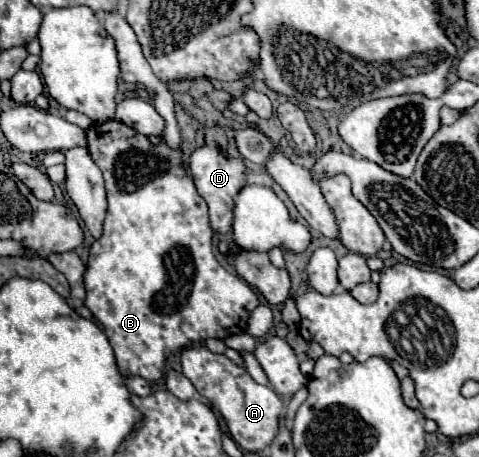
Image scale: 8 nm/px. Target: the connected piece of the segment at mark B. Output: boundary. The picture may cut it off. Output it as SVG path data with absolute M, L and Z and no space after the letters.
M116 119L104 121L104 123L94 123L90 129L86 129L86 141L88 141L88 153L90 153L92 161L96 161L96 165L100 167L100 171L104 175L108 209L106 209L106 219L104 219L104 235L102 235L102 239L96 239L92 249L90 249L90 259L88 259L88 267L86 267L86 275L84 275L84 283L86 283L86 303L84 305L92 311L94 319L100 321L102 331L106 333L106 337L114 349L120 373L124 377L140 375L148 381L158 381L164 377L164 361L174 349L180 351L186 345L200 343L200 341L210 339L210 337L226 339L230 335L242 333L242 327L240 327L242 317L240 315L250 315L254 311L254 307L260 305L260 301L258 301L258 295L252 291L252 287L244 279L240 279L234 273L228 273L216 261L216 257L212 253L214 233L210 229L208 207L206 207L206 201L198 195L194 181L190 179L190 175L186 173L186 169L182 165L182 149L168 147L164 139L160 139L160 143L154 145L154 143L150 143L150 139L146 135L138 135L138 131L134 131L132 127L126 127L126 123L118 123Z

